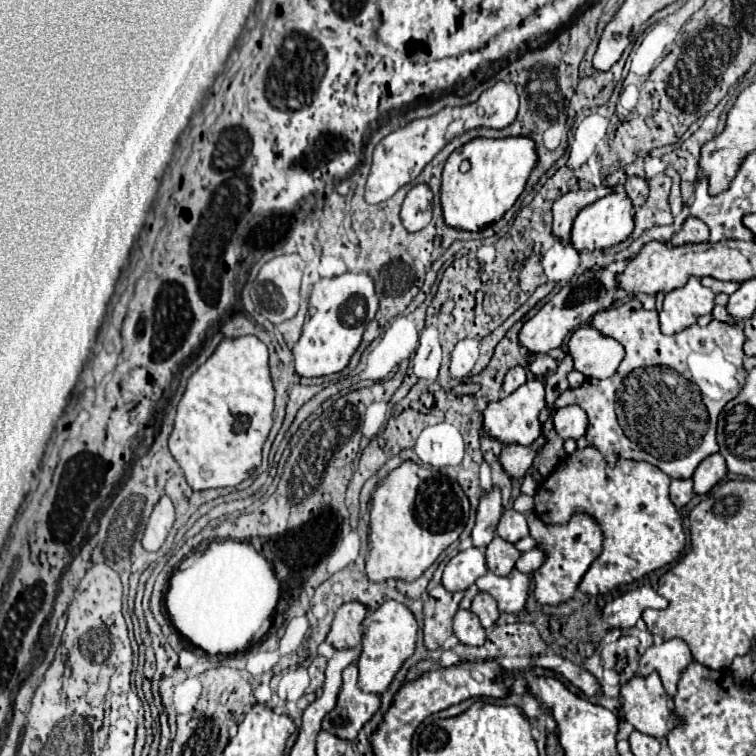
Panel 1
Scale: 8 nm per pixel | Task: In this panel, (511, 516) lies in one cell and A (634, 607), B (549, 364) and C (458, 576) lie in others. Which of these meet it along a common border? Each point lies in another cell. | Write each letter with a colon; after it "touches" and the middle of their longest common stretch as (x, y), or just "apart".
A: apart
B: apart
C: apart

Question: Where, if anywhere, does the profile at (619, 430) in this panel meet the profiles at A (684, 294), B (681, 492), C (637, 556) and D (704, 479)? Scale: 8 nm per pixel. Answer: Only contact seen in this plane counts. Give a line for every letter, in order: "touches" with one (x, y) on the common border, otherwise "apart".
A: touches (674, 333)
B: touches (681, 478)
C: touches (629, 459)
D: touches (701, 461)

